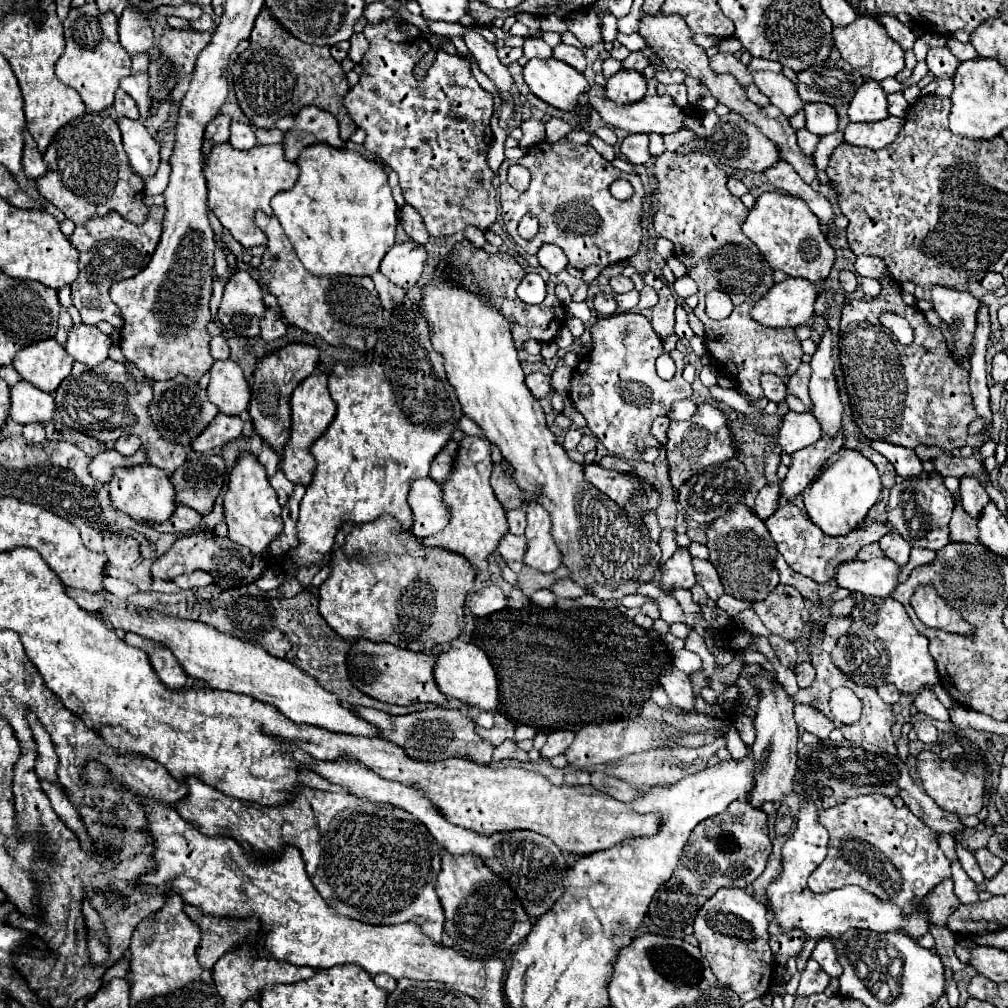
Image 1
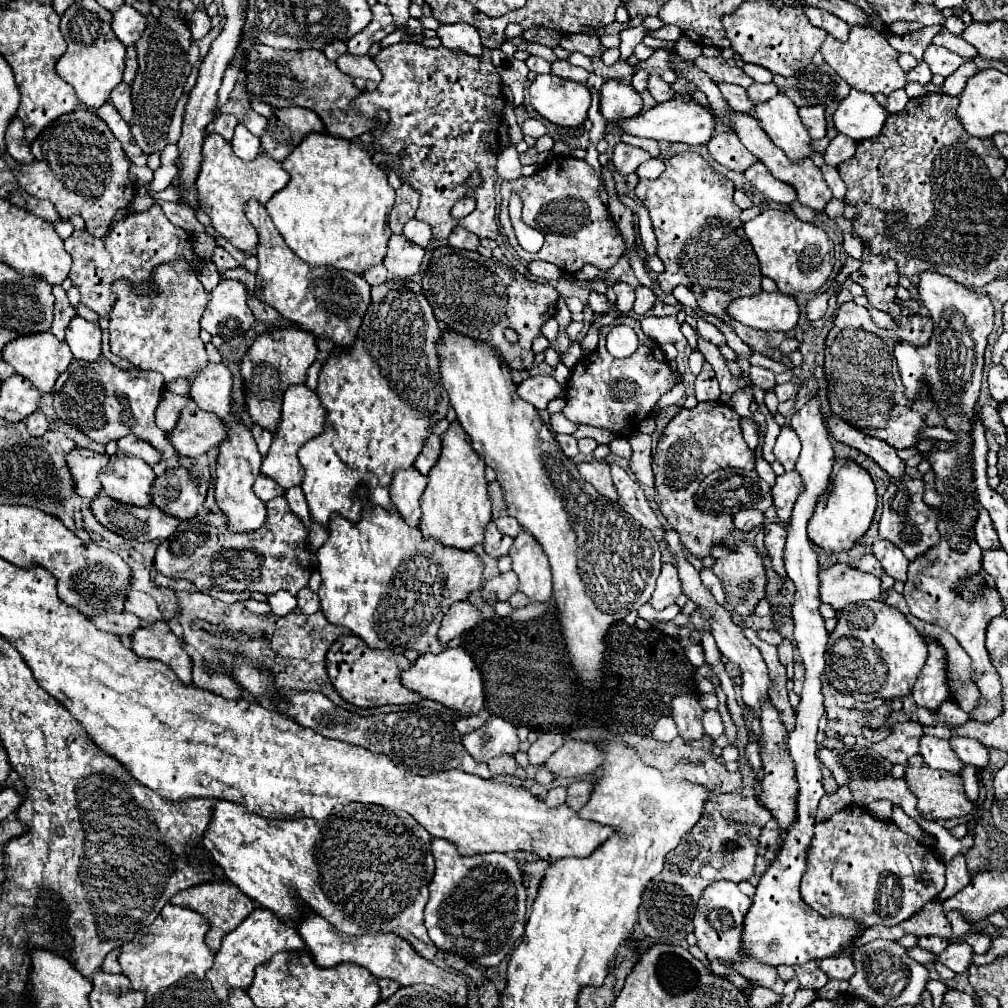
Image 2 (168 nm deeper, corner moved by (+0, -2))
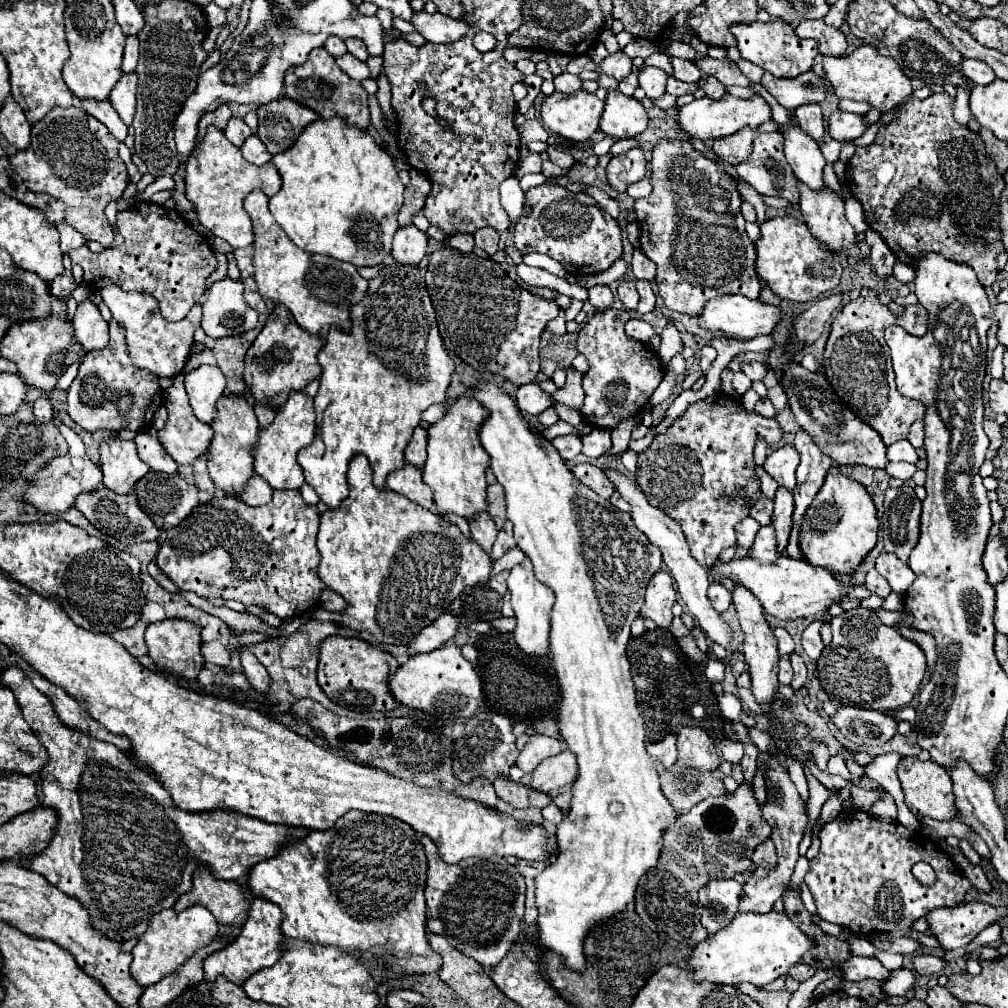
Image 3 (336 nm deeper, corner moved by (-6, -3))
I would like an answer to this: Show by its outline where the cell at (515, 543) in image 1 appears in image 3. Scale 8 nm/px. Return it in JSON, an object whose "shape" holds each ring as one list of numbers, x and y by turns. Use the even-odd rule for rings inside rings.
{"shape":[[479,513,475,521,469,521,469,527,471,527,473,539,483,547,483,551,491,553,491,547,497,537,497,525,489,517,489,513]]}

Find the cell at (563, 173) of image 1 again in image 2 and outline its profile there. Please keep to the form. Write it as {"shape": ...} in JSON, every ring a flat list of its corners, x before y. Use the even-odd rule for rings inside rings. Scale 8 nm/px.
{"shape":[[553,156,539,172,533,176,521,176,513,182,501,184,501,214,499,214,501,226,507,232,509,244,515,248,515,252,525,260,545,260,555,266,559,266,567,274,575,274,581,270,581,264,593,264,599,270,609,270,617,264,617,260,625,252,625,242,619,232,613,230,613,224,609,220,609,212,599,200,599,178,591,170,589,164,583,160,571,158,571,156],[519,192,519,198,523,202,523,222,535,230,539,230,545,236,545,244,537,254,525,252,517,238,515,230,509,222,507,204,511,194]]}

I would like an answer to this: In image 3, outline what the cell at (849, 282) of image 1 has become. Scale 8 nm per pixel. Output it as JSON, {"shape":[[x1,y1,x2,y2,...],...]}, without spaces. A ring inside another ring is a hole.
{"shape":[[947,91,933,93,923,101,917,97,905,99,897,119,881,127,871,145,857,147,845,175,853,197,865,209,865,221,885,239,901,263,917,267,921,255,941,253,955,263,967,263,983,287,999,279,997,257,1005,253,999,229,999,203,1005,179,989,159,981,135,955,119,955,97]]}

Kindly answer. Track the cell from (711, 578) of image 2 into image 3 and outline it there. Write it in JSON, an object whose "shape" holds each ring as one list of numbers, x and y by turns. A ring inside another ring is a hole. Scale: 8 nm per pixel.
{"shape":[[711,583,711,587,709,587,707,593,709,593,709,599,711,599,713,607,715,607,719,613,723,613,725,609,731,607,731,593,725,589,725,585]]}

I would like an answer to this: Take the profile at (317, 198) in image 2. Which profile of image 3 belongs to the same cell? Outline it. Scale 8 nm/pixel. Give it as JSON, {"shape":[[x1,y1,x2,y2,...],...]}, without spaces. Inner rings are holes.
{"shape":[[317,119,305,127,291,149,275,155,273,163,281,173,283,187,269,199,269,209,297,247,353,263,355,267,381,265,385,261,391,253,391,239,399,227,397,213,403,205,403,185,393,159,367,131,349,127,341,119]]}

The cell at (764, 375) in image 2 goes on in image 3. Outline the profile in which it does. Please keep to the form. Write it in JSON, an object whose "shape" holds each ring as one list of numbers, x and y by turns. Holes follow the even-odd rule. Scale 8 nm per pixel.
{"shape":[[745,361,745,363,741,365,741,371,743,371,749,379,753,379,753,381,761,381,761,379,767,375,769,367,763,365,763,363,759,363,759,361]]}

